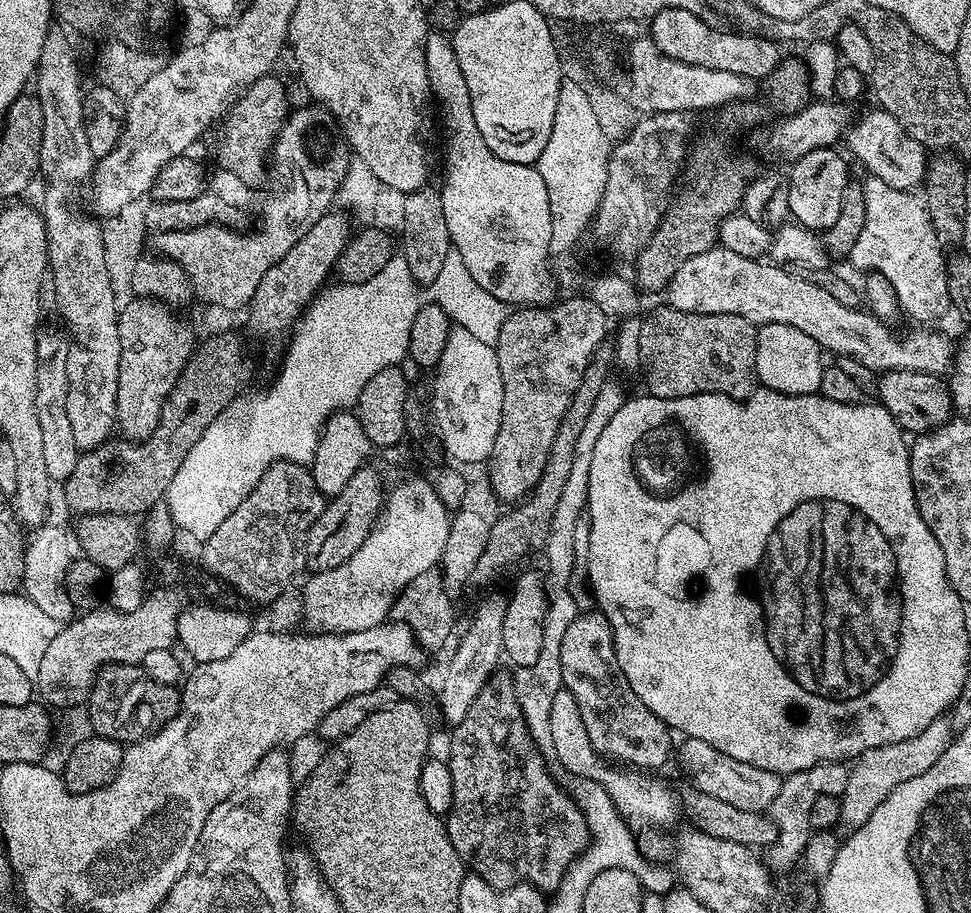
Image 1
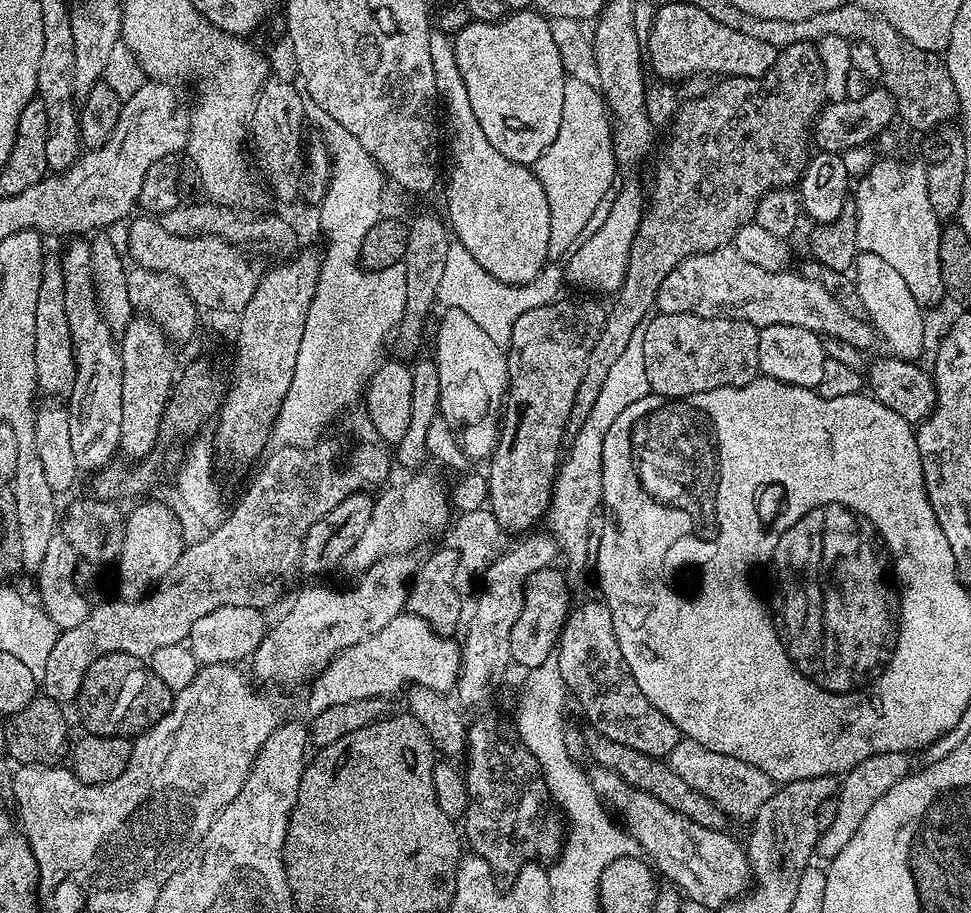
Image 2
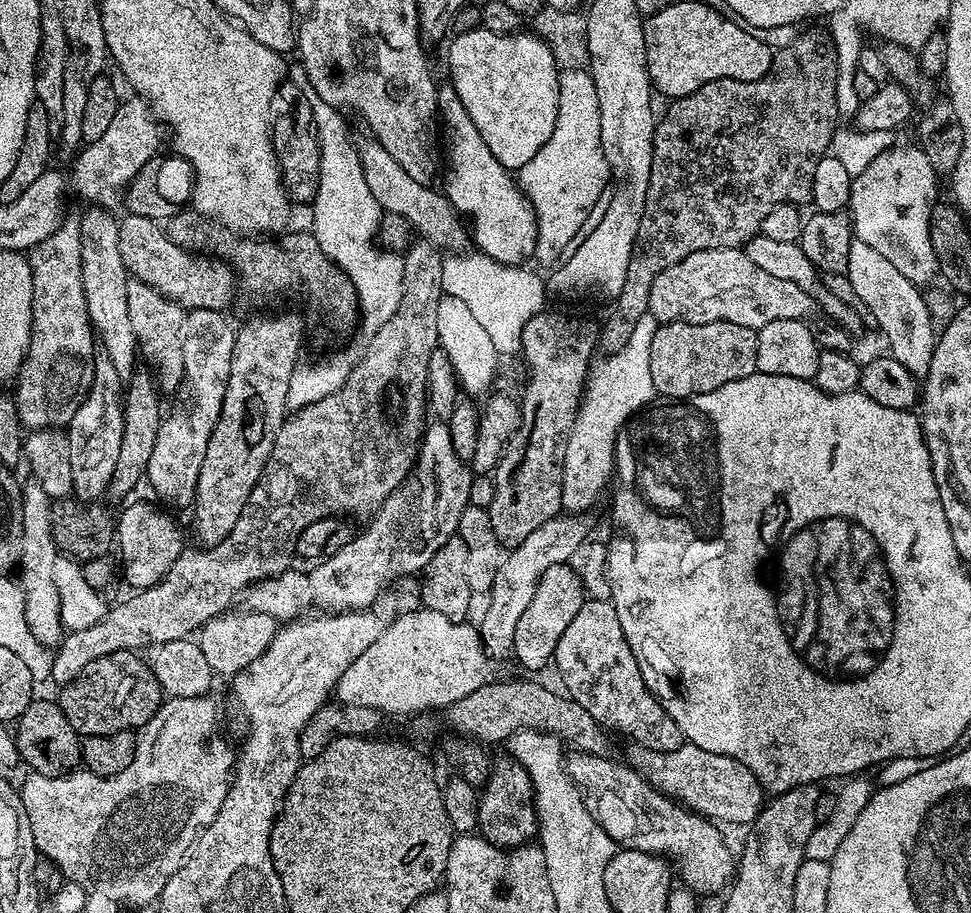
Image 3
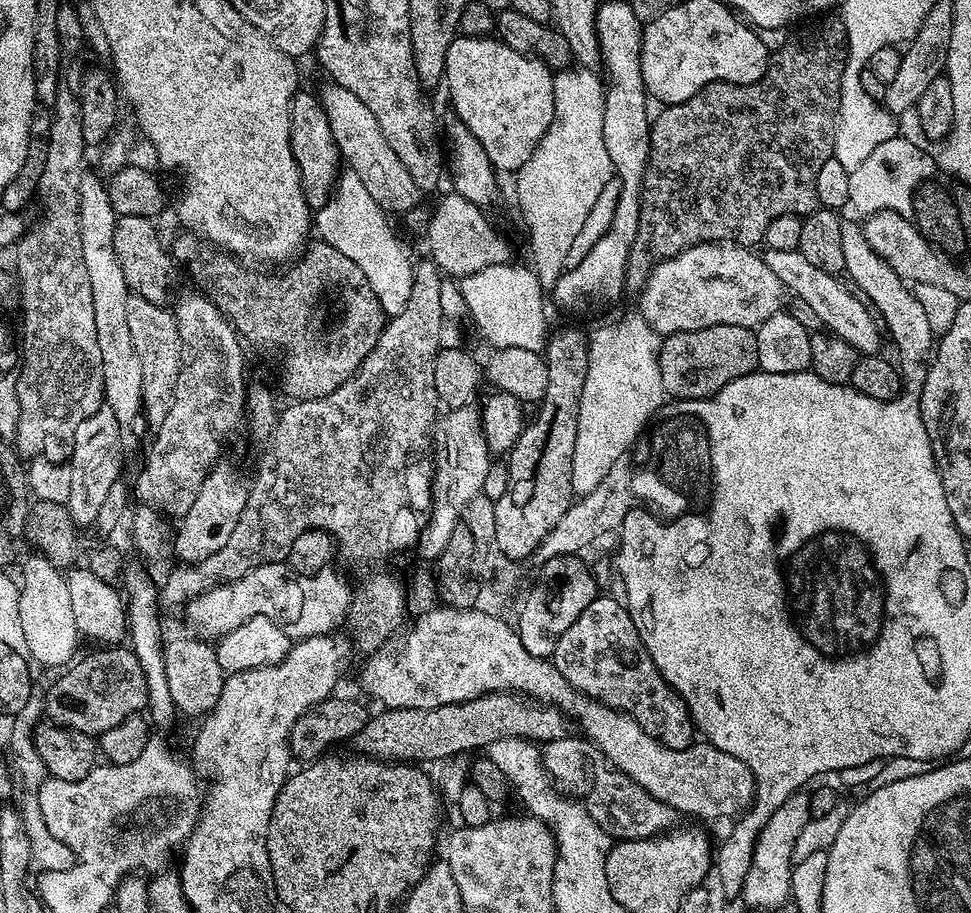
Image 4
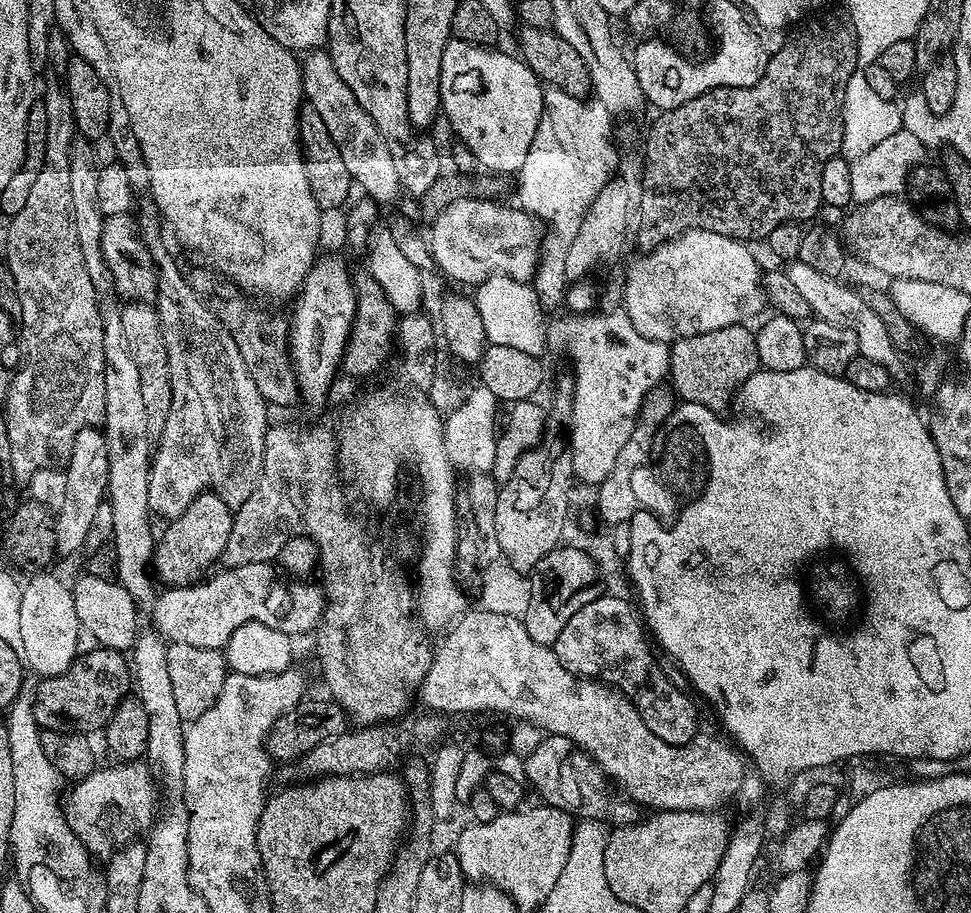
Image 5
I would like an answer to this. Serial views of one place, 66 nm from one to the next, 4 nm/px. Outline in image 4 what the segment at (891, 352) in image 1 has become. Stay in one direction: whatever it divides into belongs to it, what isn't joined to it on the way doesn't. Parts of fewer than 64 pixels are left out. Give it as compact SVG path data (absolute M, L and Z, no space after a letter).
M713 242L711 244L696 244L679 252L674 258L663 260L652 268L644 289L638 294L640 307L638 313L649 323L661 337L678 334L686 330L702 330L706 326L742 326L753 330L759 328L766 318L785 307L786 290L778 277L766 266L763 255L757 254L747 247L731 242Z

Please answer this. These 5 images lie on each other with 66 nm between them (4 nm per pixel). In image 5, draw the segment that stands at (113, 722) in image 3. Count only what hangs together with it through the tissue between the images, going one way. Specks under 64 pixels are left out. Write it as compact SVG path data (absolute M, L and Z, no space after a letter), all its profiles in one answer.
M99 646L93 647L93 649L86 654L79 653L63 674L43 677L38 682L40 684L37 686L35 694L32 694L32 709L35 721L43 731L80 731L85 734L92 734L94 730L101 731L107 727L109 718L113 716L117 706L129 695L132 688L132 671L127 657L119 649Z

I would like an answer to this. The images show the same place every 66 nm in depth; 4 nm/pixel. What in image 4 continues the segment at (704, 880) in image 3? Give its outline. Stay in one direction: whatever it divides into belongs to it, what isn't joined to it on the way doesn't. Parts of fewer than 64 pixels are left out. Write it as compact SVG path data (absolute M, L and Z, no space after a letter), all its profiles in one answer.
M569 734L566 738L547 741L543 745L542 755L544 769L550 774L553 784L565 796L579 800L609 837L617 841L645 840L677 827L676 811L666 806L666 802L658 802L658 798L642 790L642 786L622 774L622 770L613 768L602 750L598 750L583 735Z

